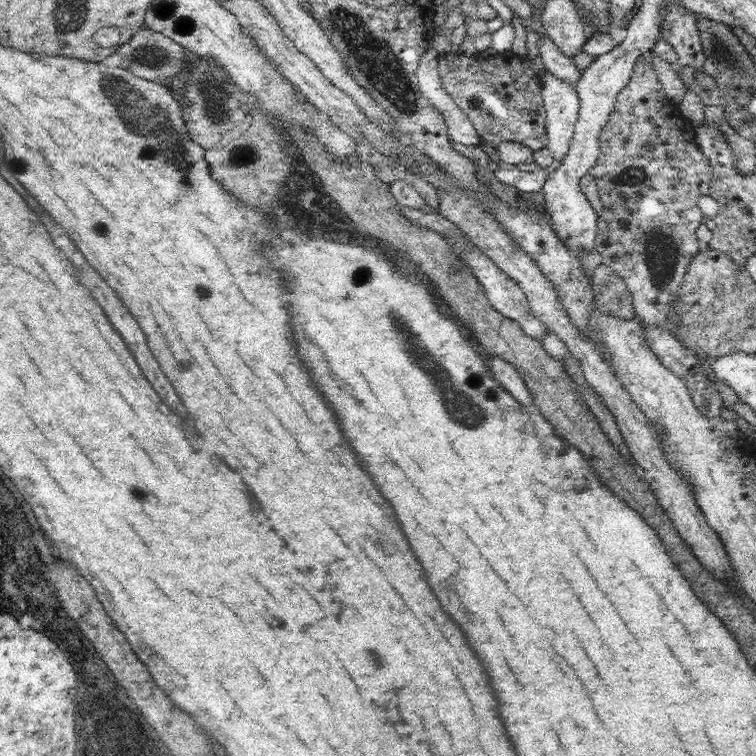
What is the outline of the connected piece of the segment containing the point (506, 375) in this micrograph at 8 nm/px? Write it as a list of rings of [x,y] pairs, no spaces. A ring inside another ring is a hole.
[[[490,355],[488,368],[496,379],[510,391],[510,394],[529,409],[535,409],[534,399],[526,387],[526,383],[513,364],[502,360],[499,356]]]

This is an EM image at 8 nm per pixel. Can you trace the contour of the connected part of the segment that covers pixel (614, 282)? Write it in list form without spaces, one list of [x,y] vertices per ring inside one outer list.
[[[600,264],[593,270],[591,284],[597,306],[604,314],[630,320],[635,316],[633,296],[624,279],[612,268]]]

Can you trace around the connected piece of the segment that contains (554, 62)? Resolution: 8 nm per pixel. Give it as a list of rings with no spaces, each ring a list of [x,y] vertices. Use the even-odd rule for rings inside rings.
[[[542,35],[537,43],[545,70],[564,80],[564,83],[572,83],[576,89],[575,86],[580,80],[580,70],[575,66],[573,58],[564,56],[548,35]]]

